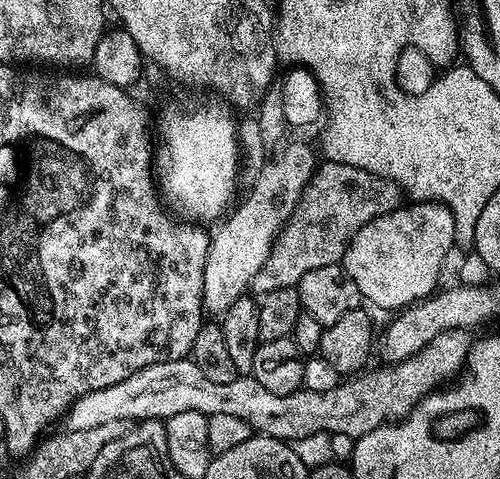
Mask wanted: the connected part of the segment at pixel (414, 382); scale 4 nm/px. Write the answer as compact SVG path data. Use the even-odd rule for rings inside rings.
M451 329L426 345L422 351L406 360L397 361L393 365L381 366L380 370L372 373L362 373L347 381L342 381L331 391L310 391L303 387L288 394L276 395L262 387L252 375L237 375L230 383L214 383L198 371L198 367L191 359L154 363L120 383L110 387L102 387L100 391L90 391L82 395L68 408L62 418L63 428L67 431L84 431L89 427L99 427L101 423L126 421L139 423L141 421L158 421L167 419L170 415L178 415L178 411L198 411L199 413L214 415L238 415L238 419L246 419L251 423L257 434L293 442L298 438L308 437L318 432L328 434L338 433L350 435L352 438L361 437L385 424L402 422L413 412L416 405L434 390L447 384L456 374L459 374L467 362L467 355L472 346L471 334L467 330Z

